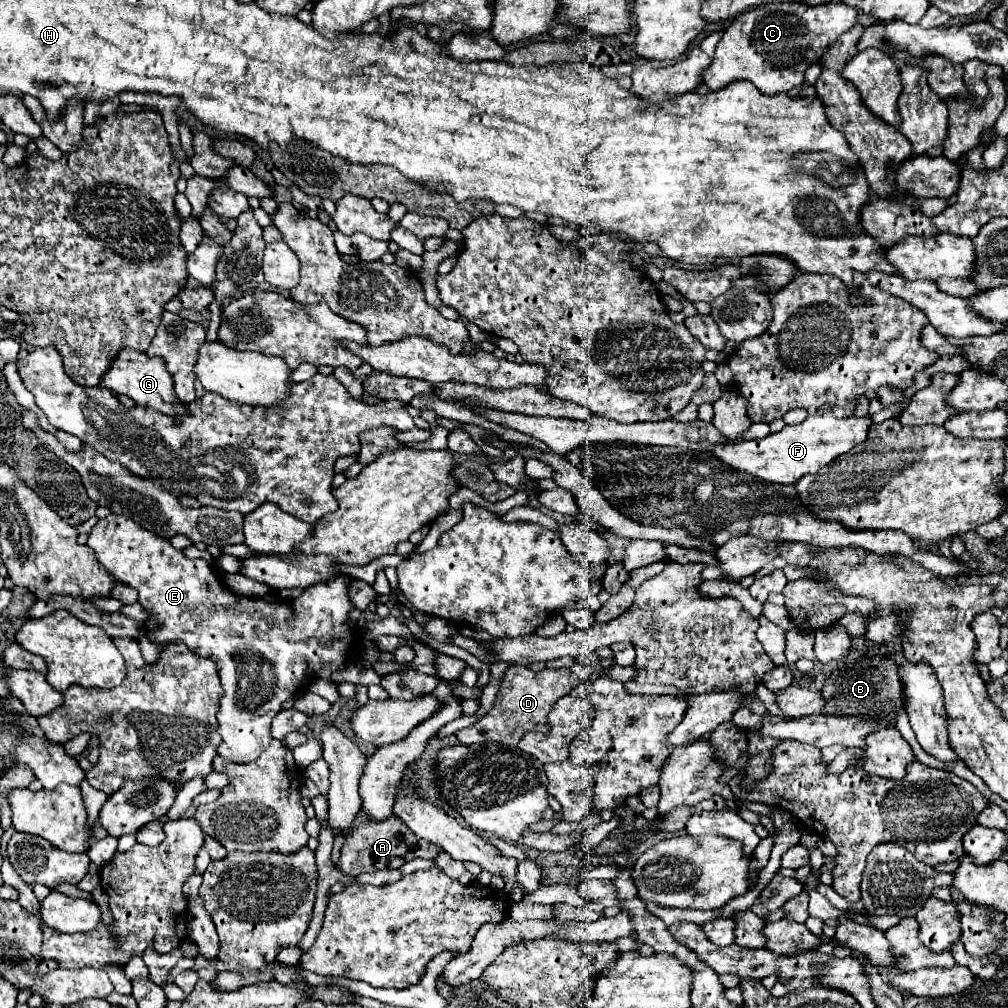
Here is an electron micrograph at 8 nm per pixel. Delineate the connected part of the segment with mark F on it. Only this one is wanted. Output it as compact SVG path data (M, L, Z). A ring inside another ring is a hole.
M821 407L813 417L807 417L799 425L785 425L783 431L771 433L759 441L735 441L729 445L719 445L713 449L713 455L723 459L723 463L747 471L769 483L795 485L803 475L817 473L823 465L829 465L843 453L851 451L855 445L867 439L871 427L871 415L863 417L835 417L829 407Z

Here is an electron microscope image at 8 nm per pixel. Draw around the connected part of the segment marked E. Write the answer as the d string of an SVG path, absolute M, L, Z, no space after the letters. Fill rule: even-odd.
M109 513L105 519L99 519L97 525L91 529L89 533L89 539L87 539L87 545L95 551L95 557L97 561L111 573L115 575L115 579L119 583L125 583L133 589L137 589L139 593L139 603L151 613L151 623L155 625L155 631L153 635L149 635L151 639L157 639L157 641L169 641L169 639L179 639L183 641L189 651L193 651L195 655L199 657L207 657L207 659L213 659L217 663L217 671L219 671L219 679L221 679L221 687L225 691L223 699L219 701L219 715L217 715L217 721L219 721L219 735L223 737L223 743L219 745L219 755L223 755L225 759L229 761L235 761L235 763L251 763L255 761L271 743L271 721L273 717L281 711L283 703L291 697L295 697L301 689L303 689L303 681L311 681L315 677L321 677L325 681L331 681L331 675L343 667L345 659L353 657L355 651L353 651L353 645L357 641L357 633L351 631L351 627L347 625L347 613L353 609L351 607L351 601L347 599L347 583L343 583L343 579L333 579L331 583L319 583L319 587L307 587L307 591L303 591L301 597L293 599L293 601L283 601L283 603L267 603L263 599L251 599L251 597L243 597L243 595L235 595L227 585L223 585L221 577L213 571L213 567L205 561L205 559L187 559L181 551L173 549L171 543L167 543L165 539L153 535L151 531L143 531L143 527L137 527L137 523L133 523L133 519L127 519L123 515L115 515L115 513Z

